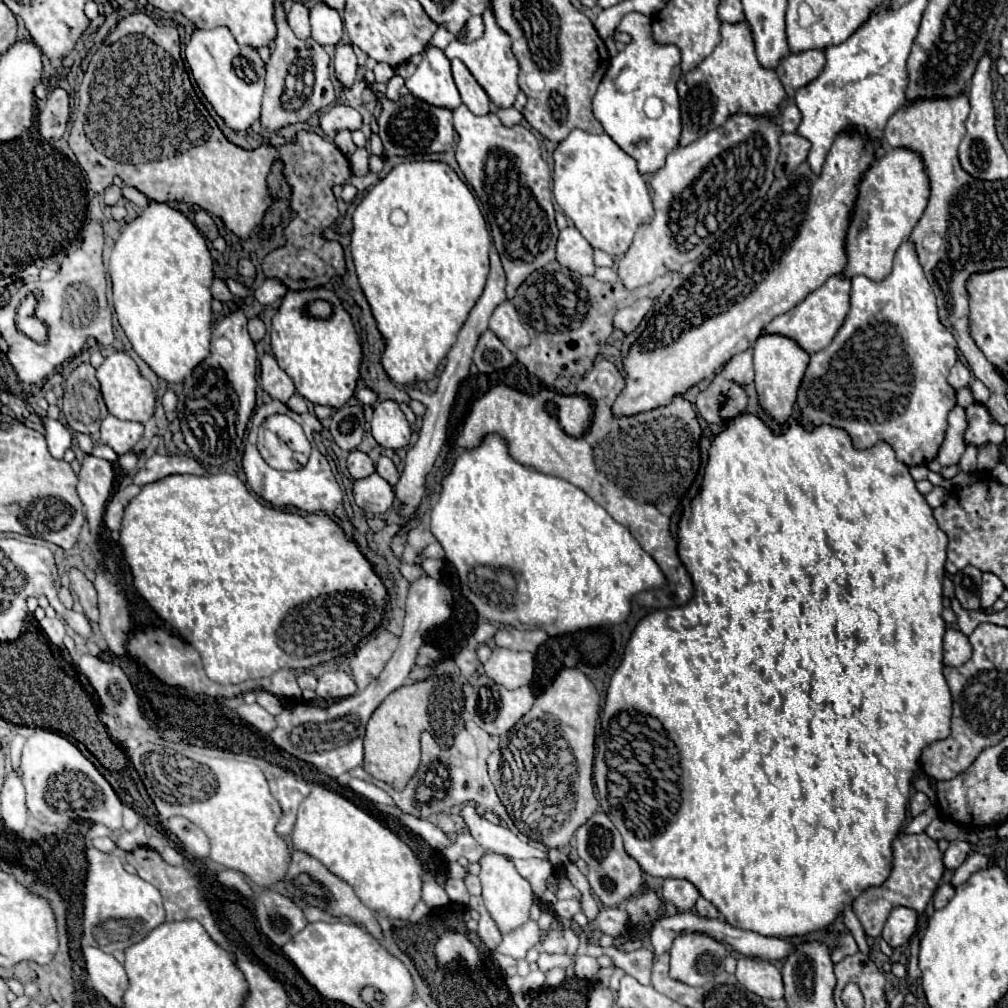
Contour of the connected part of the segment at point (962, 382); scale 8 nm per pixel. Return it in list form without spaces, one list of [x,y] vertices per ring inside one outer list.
[[[957,361],[949,373],[949,383],[955,387],[955,389],[961,389],[961,387],[967,387],[971,383],[971,371],[969,367],[963,363],[963,361]]]

